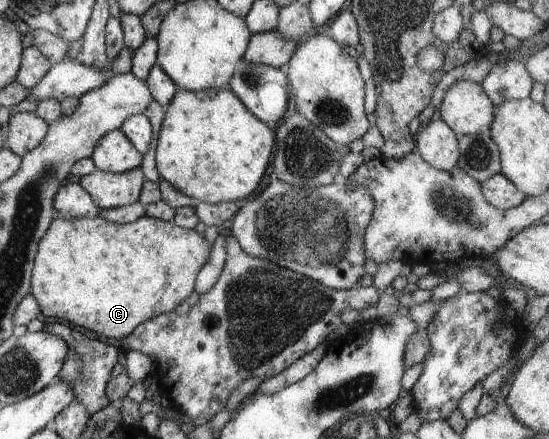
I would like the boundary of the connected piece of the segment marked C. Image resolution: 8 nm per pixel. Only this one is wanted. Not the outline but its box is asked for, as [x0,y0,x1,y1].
[30,215,212,338]

